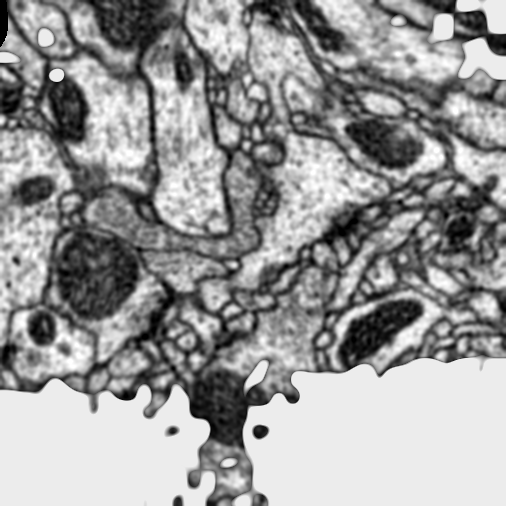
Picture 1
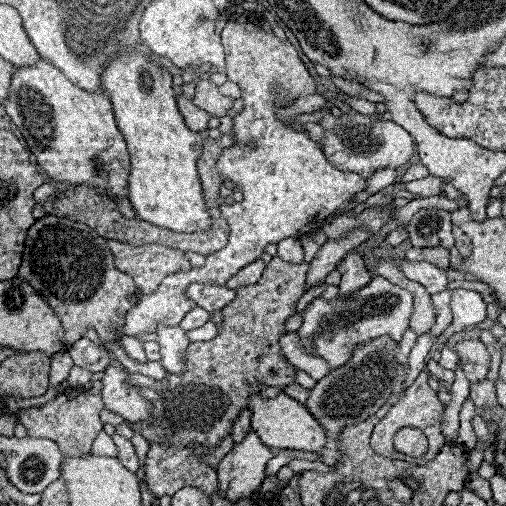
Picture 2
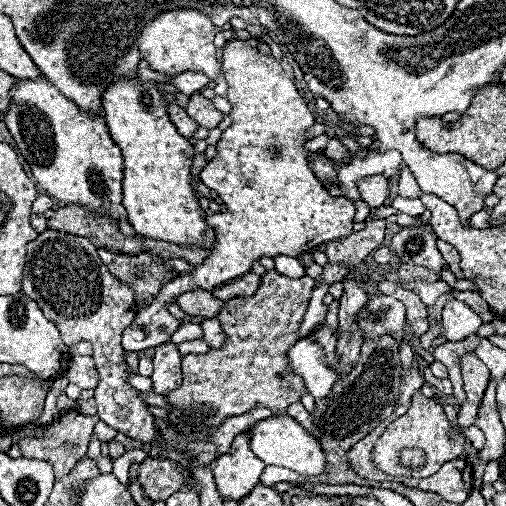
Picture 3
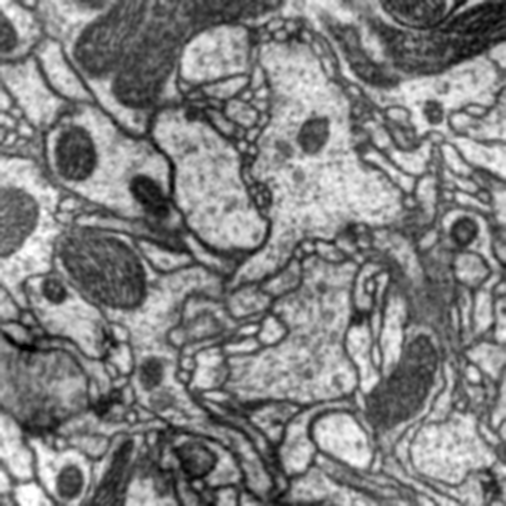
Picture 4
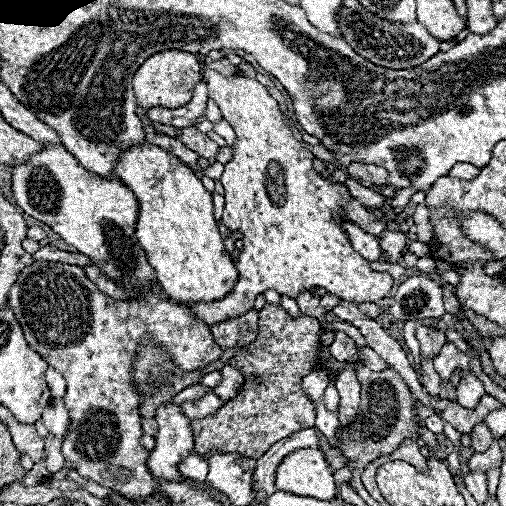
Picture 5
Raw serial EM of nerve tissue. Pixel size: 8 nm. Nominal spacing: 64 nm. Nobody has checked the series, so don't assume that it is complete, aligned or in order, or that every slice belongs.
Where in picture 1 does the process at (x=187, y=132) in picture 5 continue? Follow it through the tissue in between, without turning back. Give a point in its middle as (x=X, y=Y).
(x=237, y=103)

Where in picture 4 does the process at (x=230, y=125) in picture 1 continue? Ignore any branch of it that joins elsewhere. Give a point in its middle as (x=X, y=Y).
(x=227, y=128)

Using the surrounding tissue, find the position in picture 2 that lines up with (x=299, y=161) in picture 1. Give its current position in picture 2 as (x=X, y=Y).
(x=273, y=160)

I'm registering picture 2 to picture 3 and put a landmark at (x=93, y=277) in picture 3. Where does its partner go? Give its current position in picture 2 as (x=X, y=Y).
(x=95, y=261)

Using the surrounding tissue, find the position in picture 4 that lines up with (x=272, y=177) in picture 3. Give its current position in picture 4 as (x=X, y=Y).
(x=308, y=163)

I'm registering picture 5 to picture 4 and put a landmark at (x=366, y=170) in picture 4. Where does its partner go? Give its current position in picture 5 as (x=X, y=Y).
(x=326, y=232)

